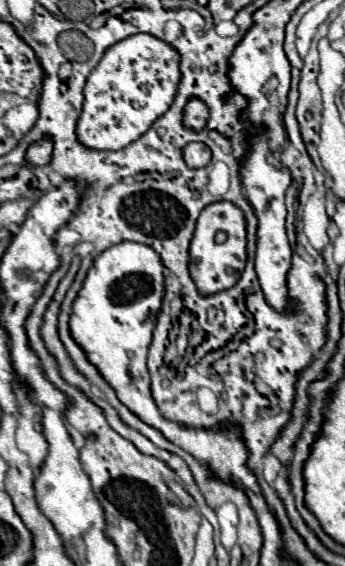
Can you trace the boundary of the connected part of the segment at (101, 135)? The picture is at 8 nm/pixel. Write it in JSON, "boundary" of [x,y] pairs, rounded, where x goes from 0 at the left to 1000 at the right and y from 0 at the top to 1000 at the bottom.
{"boundary":[[[403,58],[310,87],[252,136],[241,196],[223,214],[223,249],[258,263],[333,267],[397,249],[507,175],[519,150],[519,94],[478,72]]]}

